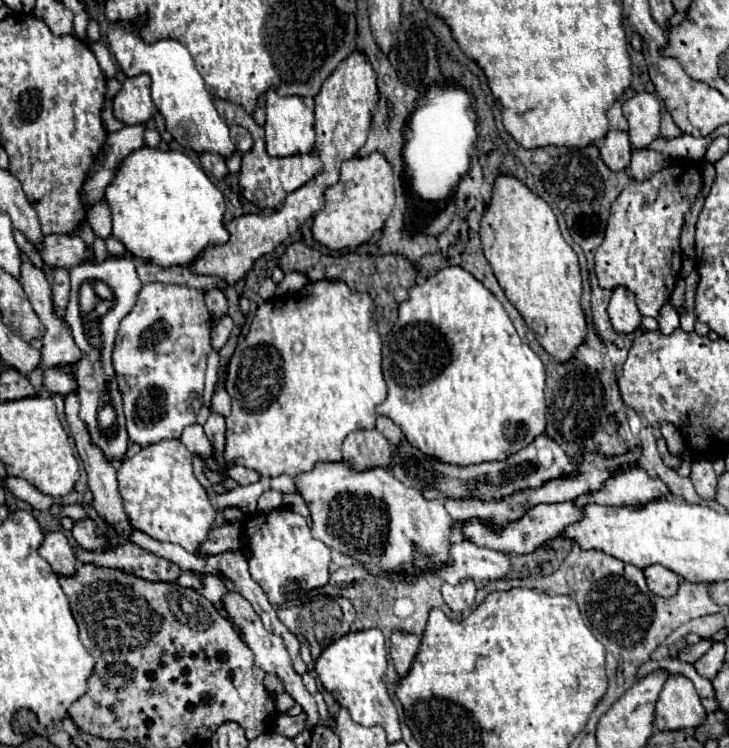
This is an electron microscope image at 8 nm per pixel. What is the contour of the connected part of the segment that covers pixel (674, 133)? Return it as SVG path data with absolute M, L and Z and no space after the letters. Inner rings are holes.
M667 112L667 114L663 114L663 118L661 118L661 132L659 132L659 138L663 138L663 140L671 140L671 138L677 138L677 136L681 136L683 132L679 130L679 126L673 122L673 118L671 118L671 114Z

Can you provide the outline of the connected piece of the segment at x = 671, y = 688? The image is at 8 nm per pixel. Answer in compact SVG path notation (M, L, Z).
M671 674L655 704L655 730L693 730L705 718L705 708L693 682L683 674Z

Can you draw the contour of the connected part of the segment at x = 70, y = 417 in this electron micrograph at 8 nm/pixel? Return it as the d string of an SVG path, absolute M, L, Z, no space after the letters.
M71 392L71 394L65 394L63 396L65 400L65 418L67 418L67 424L69 424L69 430L75 438L75 446L77 446L77 452L85 464L85 470L87 470L87 476L89 476L89 488L93 492L93 506L97 508L97 512L117 528L117 534L119 536L127 536L127 532L131 532L131 524L127 520L127 514L123 512L123 500L119 496L119 488L117 488L117 478L115 478L115 462L111 462L105 452L93 444L91 440L91 434L85 426L85 422L79 418L79 398L77 398L77 392Z

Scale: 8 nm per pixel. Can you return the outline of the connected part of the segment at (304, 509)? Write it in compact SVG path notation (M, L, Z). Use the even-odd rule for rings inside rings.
M283 493L282 501L294 512L301 514L306 519L310 518L309 508L299 493Z

